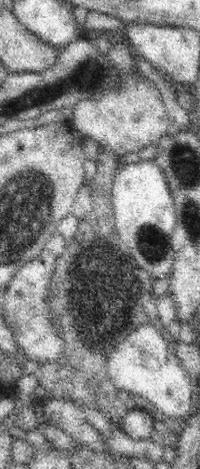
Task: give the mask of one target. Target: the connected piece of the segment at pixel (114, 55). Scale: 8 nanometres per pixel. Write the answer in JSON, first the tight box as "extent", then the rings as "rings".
{"extent":[66,39,169,156],"rings":[[[124,39],[111,41],[106,55],[112,65],[123,71],[121,88],[111,90],[103,94],[101,98],[79,102],[69,113],[71,118],[66,128],[83,140],[91,139],[97,142],[99,148],[108,148],[114,154],[122,156],[126,152],[137,152],[144,146],[156,143],[157,139],[169,128],[169,118],[161,103],[157,87],[147,78],[132,74],[133,58],[129,56],[126,41]]]}

